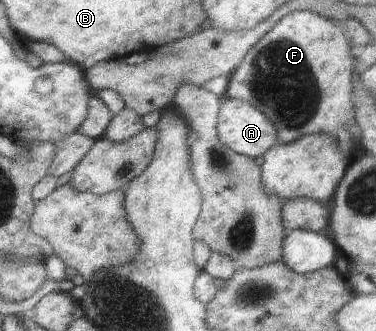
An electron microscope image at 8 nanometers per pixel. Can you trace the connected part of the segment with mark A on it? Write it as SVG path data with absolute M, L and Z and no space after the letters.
M225 97L221 100L216 132L223 145L226 145L235 153L253 159L263 156L268 149L277 145L278 141L276 127L273 127L272 121L269 121L259 108L237 98Z

